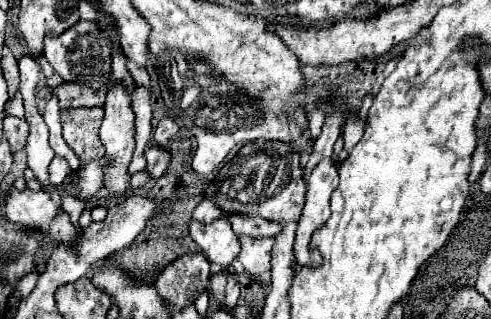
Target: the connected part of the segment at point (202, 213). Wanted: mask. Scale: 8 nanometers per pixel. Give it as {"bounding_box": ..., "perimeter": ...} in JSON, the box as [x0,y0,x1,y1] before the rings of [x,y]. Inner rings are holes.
{"bounding_box":[193,200,223,224],"perimeter":[[[201,200],[201,204],[195,208],[195,212],[193,212],[193,218],[195,220],[199,220],[199,222],[203,222],[203,224],[211,224],[213,220],[217,220],[219,216],[223,216],[223,212],[221,212],[221,208],[213,202],[213,200]]]}

